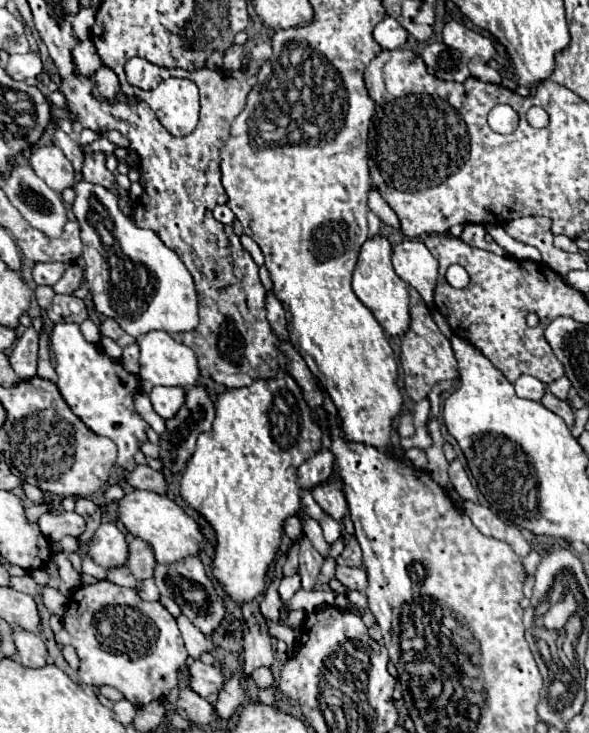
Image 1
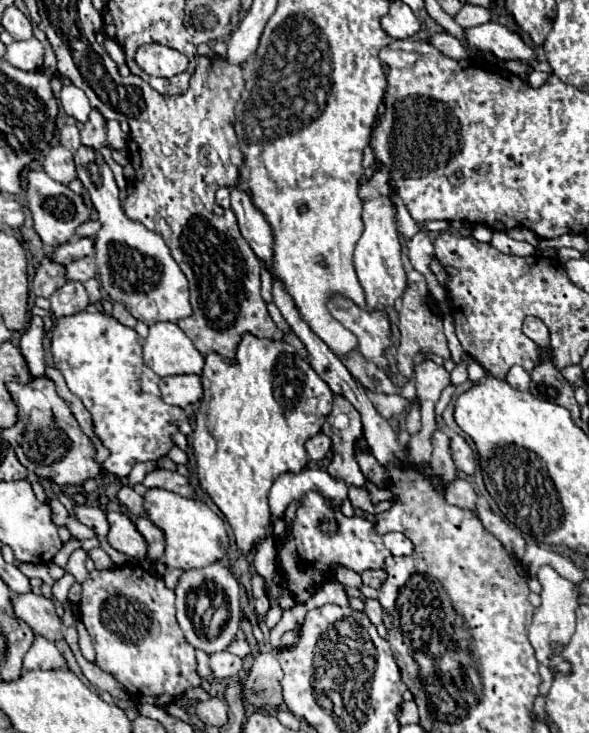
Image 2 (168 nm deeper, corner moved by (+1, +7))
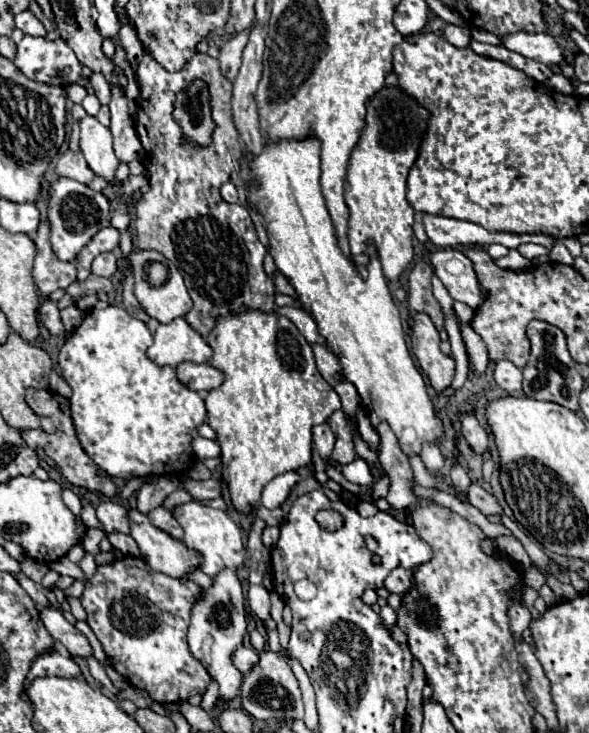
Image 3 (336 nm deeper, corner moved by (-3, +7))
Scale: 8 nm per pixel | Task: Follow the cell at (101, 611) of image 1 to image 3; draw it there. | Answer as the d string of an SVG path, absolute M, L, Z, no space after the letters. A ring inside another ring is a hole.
M124 556L112 564L98 566L96 574L86 582L80 602L88 612L88 626L102 642L104 652L114 658L116 672L120 672L132 686L146 690L156 702L184 702L194 694L204 694L212 680L204 666L190 654L186 642L192 602L196 602L202 592L204 590L192 580L174 580L166 574L152 572L142 558Z

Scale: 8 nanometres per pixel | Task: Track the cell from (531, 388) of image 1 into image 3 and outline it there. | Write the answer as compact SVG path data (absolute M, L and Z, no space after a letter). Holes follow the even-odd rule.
M500 360L494 366L494 380L500 388L504 388L506 392L514 392L514 390L522 390L522 370L516 368L512 362L508 360Z

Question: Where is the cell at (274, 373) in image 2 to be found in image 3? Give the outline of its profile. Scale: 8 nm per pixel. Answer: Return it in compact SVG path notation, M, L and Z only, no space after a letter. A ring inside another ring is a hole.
M246 308L238 314L226 314L224 318L216 318L216 326L214 330L208 334L206 342L212 346L214 350L214 356L212 356L212 366L220 368L226 378L222 382L220 388L216 390L210 390L208 396L206 396L206 410L208 410L208 424L218 432L218 446L222 448L222 462L224 462L224 480L228 482L228 490L230 490L230 496L232 496L232 504L236 506L236 510L240 512L248 512L252 508L252 504L258 504L260 502L260 494L262 494L262 488L278 474L284 474L284 472L290 472L290 470L298 470L302 466L308 466L310 464L310 454L312 454L312 426L316 424L322 424L328 420L328 416L336 410L340 410L340 398L336 394L336 390L320 376L318 368L316 368L316 362L314 362L314 354L312 354L312 348L310 344L306 342L306 338L298 332L298 328L284 316L280 316L278 312L260 312L256 308Z

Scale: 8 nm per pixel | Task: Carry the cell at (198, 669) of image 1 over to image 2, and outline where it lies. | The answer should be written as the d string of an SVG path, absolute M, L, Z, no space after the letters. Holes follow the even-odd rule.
M218 652L210 656L208 662L214 680L224 680L230 676L236 676L242 670L242 660L230 652Z

